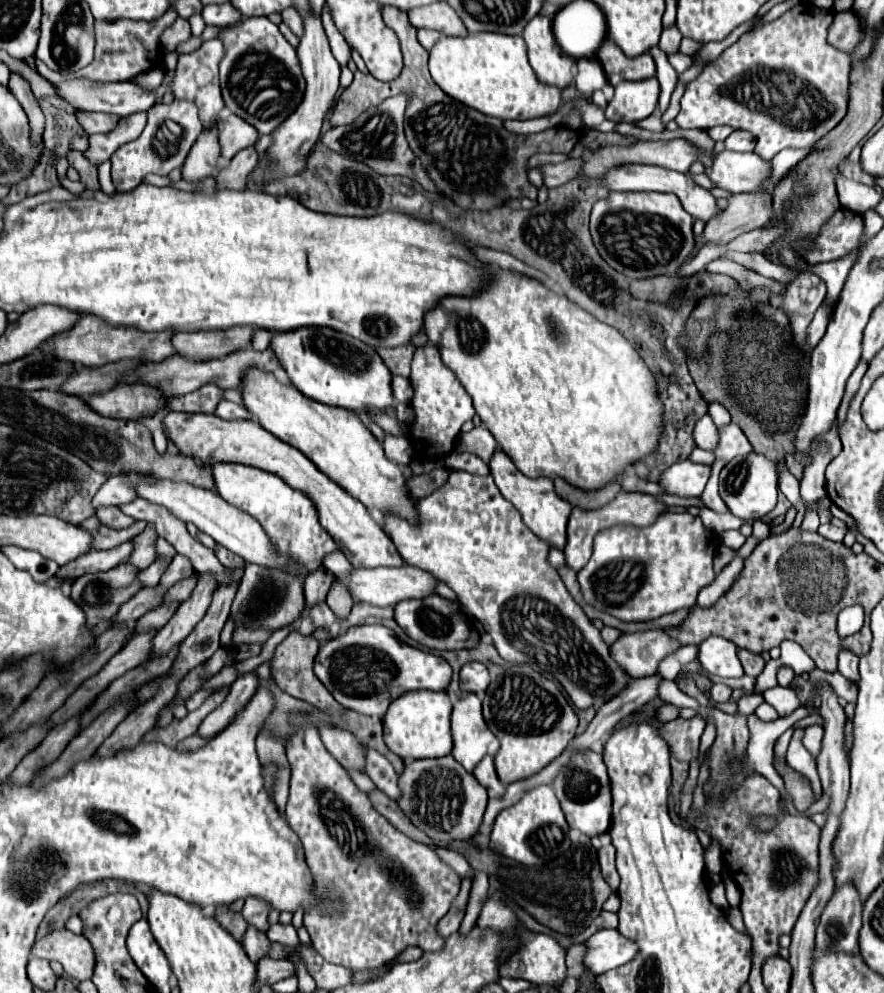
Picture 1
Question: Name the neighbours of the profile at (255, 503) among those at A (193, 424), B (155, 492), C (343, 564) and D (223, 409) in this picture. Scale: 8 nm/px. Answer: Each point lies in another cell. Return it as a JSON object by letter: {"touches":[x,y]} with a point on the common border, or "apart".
{"A":{"touches":[289,486]},"B":{"touches":[257,520]},"C":{"touches":[327,555]},"D":"apart"}

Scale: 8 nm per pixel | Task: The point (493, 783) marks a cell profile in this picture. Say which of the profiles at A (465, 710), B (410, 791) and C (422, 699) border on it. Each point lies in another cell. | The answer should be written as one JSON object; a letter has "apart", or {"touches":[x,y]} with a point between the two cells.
{"A":{"touches":[479,761]},"B":{"touches":[479,782]},"C":"apart"}

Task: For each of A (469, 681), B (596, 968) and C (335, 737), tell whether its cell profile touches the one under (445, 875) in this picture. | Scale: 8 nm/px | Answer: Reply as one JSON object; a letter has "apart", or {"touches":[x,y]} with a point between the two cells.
{"A":"apart","B":"apart","C":{"touches":[329,752]}}

